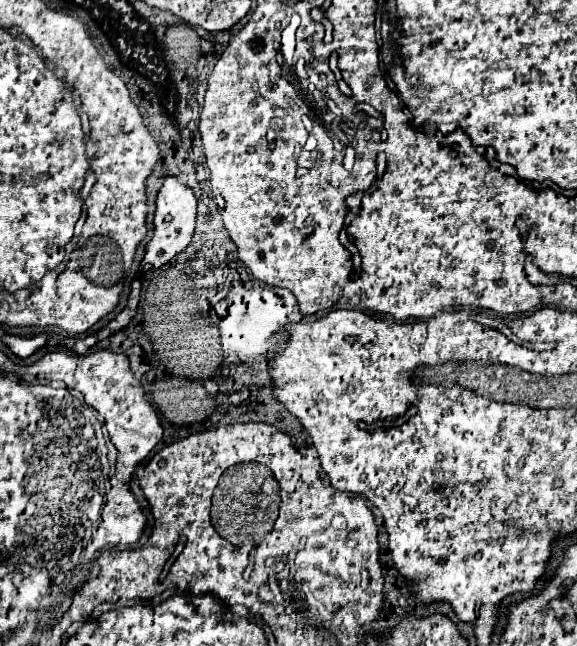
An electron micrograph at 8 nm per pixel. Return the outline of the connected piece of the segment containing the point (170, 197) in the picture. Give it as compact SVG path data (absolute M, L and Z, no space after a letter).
M166 177L158 193L156 213L154 213L154 237L146 247L144 263L162 267L164 263L172 261L178 253L182 253L190 245L192 235L194 235L194 223L196 223L196 197L192 189L178 183L176 177Z

